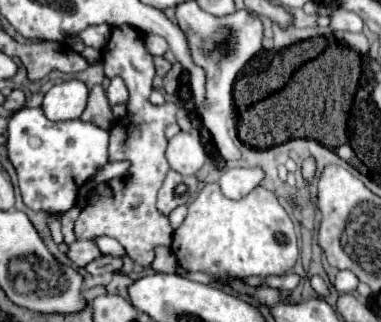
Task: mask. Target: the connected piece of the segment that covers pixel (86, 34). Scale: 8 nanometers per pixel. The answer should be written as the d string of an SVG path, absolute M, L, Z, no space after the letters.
M98 24L98 26L88 26L80 32L80 40L84 42L84 46L92 46L96 50L104 50L108 38L110 38L112 26L108 24Z

